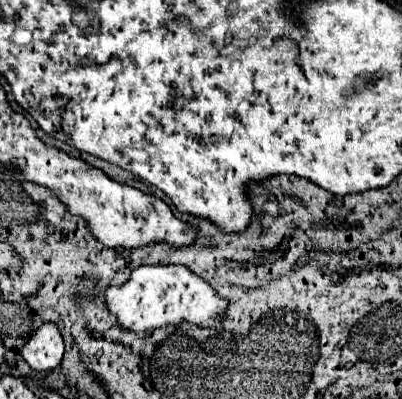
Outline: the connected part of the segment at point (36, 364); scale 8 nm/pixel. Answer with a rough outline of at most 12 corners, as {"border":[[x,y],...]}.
{"border":[[44,322],[22,346],[34,370],[54,370],[64,340],[54,322]]}

